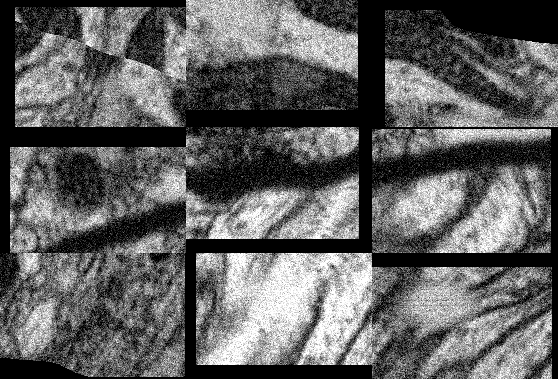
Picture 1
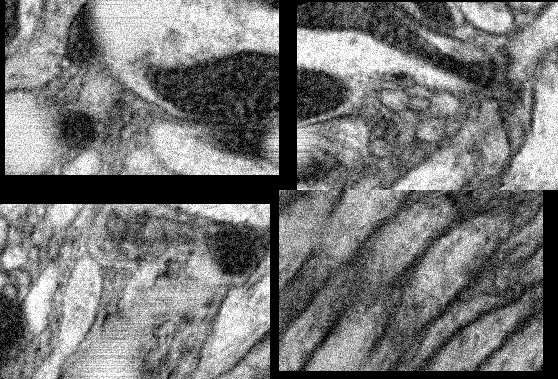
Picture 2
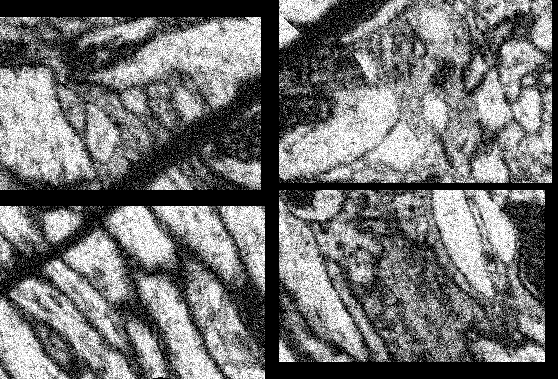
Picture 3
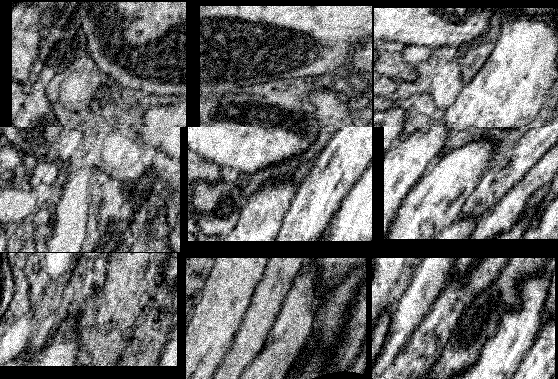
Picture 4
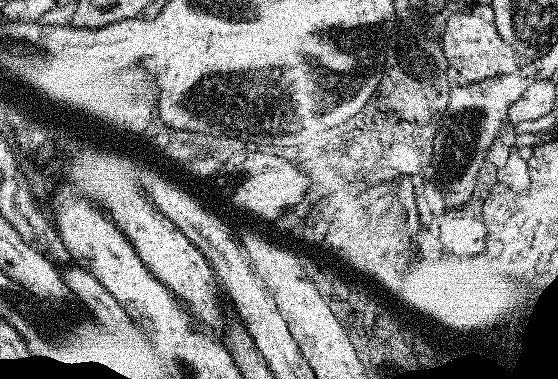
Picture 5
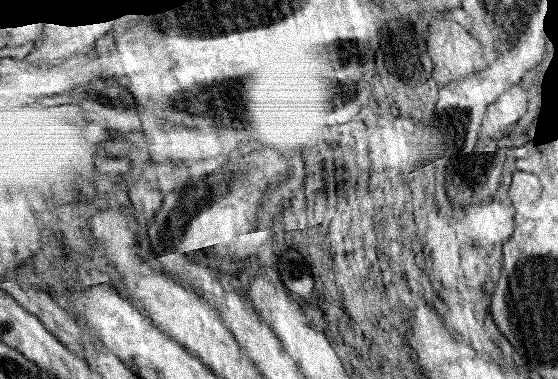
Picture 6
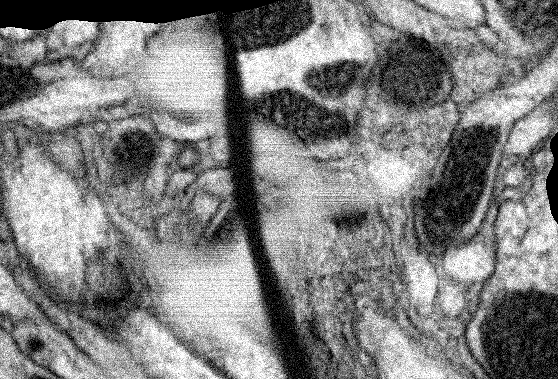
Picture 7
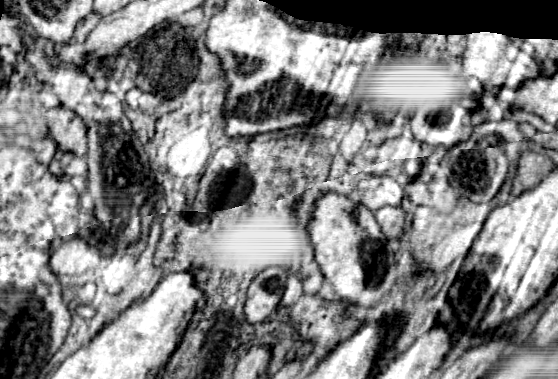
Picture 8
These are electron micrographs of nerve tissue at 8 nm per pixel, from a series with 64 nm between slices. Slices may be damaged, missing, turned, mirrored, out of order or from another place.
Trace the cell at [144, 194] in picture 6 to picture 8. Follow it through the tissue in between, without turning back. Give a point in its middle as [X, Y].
[390, 219]

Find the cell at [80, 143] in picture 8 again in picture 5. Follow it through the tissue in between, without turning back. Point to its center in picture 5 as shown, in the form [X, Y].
[540, 102]

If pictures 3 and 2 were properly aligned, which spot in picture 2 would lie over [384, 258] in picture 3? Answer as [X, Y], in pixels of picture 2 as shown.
[148, 329]

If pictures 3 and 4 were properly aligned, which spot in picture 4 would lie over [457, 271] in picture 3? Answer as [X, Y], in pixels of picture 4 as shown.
[68, 286]

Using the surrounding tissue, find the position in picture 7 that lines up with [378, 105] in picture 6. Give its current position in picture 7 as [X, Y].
[382, 136]

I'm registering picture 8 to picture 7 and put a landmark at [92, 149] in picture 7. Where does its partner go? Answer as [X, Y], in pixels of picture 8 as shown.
[505, 158]

